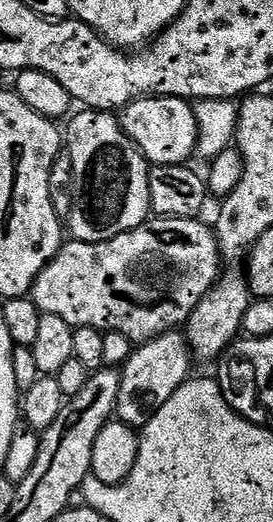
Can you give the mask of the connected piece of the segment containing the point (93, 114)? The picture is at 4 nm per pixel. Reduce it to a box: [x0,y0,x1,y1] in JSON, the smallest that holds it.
[66,111,152,235]

